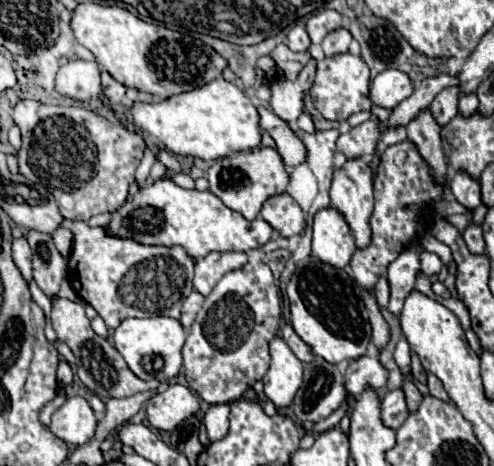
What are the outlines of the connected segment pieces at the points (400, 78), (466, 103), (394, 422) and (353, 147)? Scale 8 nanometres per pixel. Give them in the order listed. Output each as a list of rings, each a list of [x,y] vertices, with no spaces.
[[[384,70],[370,84],[370,100],[384,108],[396,108],[412,94],[414,86],[406,72]]]
[[[472,92],[472,94],[462,94],[460,96],[460,114],[472,114],[476,108],[478,108],[478,98],[476,98],[476,94]]]
[[[402,388],[390,390],[386,398],[382,400],[382,422],[388,428],[400,428],[406,418],[408,418],[408,408],[406,408],[406,396]]]
[[[370,118],[362,124],[342,132],[336,142],[338,152],[342,152],[346,158],[360,158],[360,156],[366,156],[366,148],[368,148],[368,156],[374,156],[376,144],[382,136],[380,126],[382,126],[382,122],[378,118]]]

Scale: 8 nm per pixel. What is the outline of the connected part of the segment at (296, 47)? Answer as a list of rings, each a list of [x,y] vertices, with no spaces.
[[[298,24],[292,26],[288,32],[288,48],[294,52],[304,52],[308,50],[308,46],[310,46],[310,38],[306,34],[306,28]]]

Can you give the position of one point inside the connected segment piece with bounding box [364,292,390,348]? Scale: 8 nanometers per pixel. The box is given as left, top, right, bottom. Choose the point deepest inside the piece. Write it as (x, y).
(380, 328)

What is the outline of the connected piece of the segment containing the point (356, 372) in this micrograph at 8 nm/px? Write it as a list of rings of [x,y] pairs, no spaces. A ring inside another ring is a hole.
[[[360,356],[350,362],[350,366],[344,372],[344,378],[346,378],[346,384],[344,384],[346,390],[358,396],[362,388],[366,388],[368,384],[376,390],[382,390],[388,382],[388,370],[380,364],[378,358]]]

